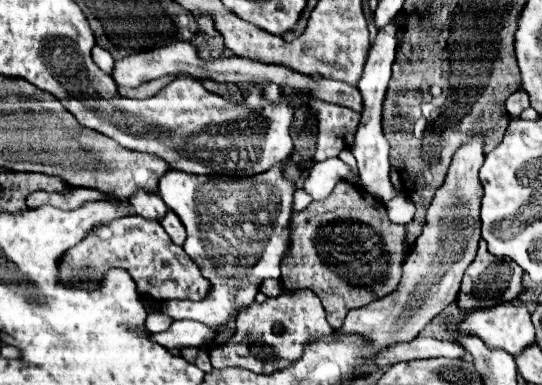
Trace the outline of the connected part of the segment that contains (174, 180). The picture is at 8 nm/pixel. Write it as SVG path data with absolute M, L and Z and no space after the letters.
M274 166L268 172L256 174L254 178L230 178L230 176L196 176L190 172L168 170L160 178L158 194L164 204L178 214L186 226L188 238L184 242L186 254L202 270L202 276L212 282L212 292L206 300L169 300L161 304L161 311L174 320L198 320L206 326L212 326L216 332L222 324L230 320L230 314L252 304L258 292L258 286L266 278L280 278L280 256L288 244L288 222L292 218L292 194L294 184L282 176L282 168Z

